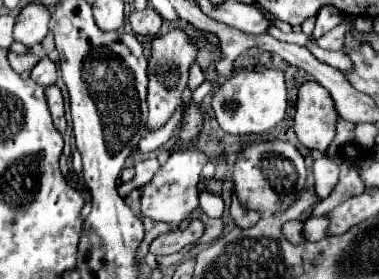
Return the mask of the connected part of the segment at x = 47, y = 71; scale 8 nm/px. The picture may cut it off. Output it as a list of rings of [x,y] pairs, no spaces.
[[[44,56],[34,68],[32,68],[32,76],[30,76],[36,84],[40,84],[40,86],[52,86],[54,82],[56,82],[56,78],[58,78],[58,72],[56,72],[56,64],[48,58],[48,56]]]

